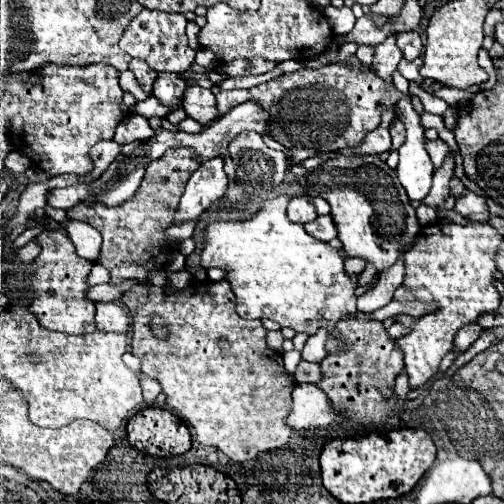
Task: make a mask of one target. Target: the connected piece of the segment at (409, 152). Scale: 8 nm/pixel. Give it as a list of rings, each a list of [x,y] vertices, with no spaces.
[[[394,71],[392,81],[394,81],[394,87],[402,93],[402,97],[400,97],[398,103],[396,103],[396,117],[398,117],[398,119],[404,123],[404,127],[406,127],[406,141],[404,141],[404,145],[398,149],[398,153],[400,153],[400,163],[398,163],[396,171],[398,171],[398,179],[400,179],[402,187],[406,189],[410,201],[420,201],[420,199],[424,199],[424,197],[428,195],[428,191],[430,191],[434,167],[432,167],[432,161],[430,161],[428,151],[426,151],[426,147],[424,147],[424,133],[422,133],[422,125],[420,125],[420,115],[418,115],[418,113],[414,111],[414,107],[412,107],[412,99],[410,99],[410,91],[408,91],[408,85],[410,85],[410,83],[408,83],[408,79],[404,79],[398,71]]]

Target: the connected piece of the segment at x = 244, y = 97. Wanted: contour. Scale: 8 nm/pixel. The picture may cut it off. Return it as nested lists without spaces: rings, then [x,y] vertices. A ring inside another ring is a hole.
[[[234,89],[234,91],[220,91],[216,95],[216,109],[218,113],[228,113],[232,107],[248,101],[248,89]]]

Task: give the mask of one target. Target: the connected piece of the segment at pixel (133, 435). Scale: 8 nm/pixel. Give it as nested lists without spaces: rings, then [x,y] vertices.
[[[146,407],[130,419],[128,441],[152,457],[174,457],[190,449],[188,427],[176,415],[158,407]]]

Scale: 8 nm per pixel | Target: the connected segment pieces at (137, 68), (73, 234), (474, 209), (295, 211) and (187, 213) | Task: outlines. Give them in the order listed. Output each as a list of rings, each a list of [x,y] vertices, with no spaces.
[[[132,59],[130,61],[130,69],[134,71],[134,75],[136,75],[142,91],[150,95],[152,93],[152,83],[158,77],[158,73],[152,71],[152,67],[148,67],[148,63],[144,63],[142,59]]]
[[[68,221],[64,225],[64,229],[66,229],[68,237],[72,239],[80,257],[86,257],[88,261],[98,261],[102,235],[92,225],[82,223],[82,221]]]
[[[468,191],[464,197],[456,199],[452,211],[468,217],[468,215],[478,215],[478,213],[488,213],[488,205],[486,205],[486,199],[484,197]]]
[[[294,197],[288,203],[288,219],[296,223],[308,223],[314,221],[318,215],[314,215],[314,205],[306,197]]]
[[[222,157],[202,163],[186,183],[186,191],[174,211],[174,223],[196,221],[204,209],[226,193],[226,173]]]

